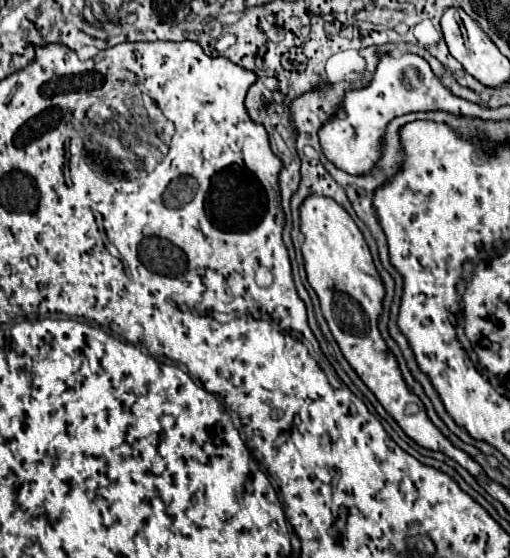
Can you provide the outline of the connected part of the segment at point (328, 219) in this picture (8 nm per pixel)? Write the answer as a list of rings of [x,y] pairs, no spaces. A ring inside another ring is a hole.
[[[309,195],[305,203],[301,203],[301,233],[305,235],[301,253],[305,261],[307,281],[319,297],[323,317],[329,323],[329,329],[339,343],[341,353],[361,377],[361,381],[371,389],[377,401],[385,407],[385,411],[399,423],[399,427],[407,437],[419,443],[425,449],[441,451],[453,461],[457,461],[463,469],[467,469],[475,479],[479,479],[479,463],[473,461],[467,453],[459,451],[449,439],[445,439],[439,429],[429,421],[421,401],[407,389],[399,365],[393,353],[387,349],[385,341],[379,335],[377,319],[381,315],[381,301],[385,295],[385,287],[381,277],[373,265],[369,247],[351,219],[351,215],[335,201],[325,199],[323,195]],[[407,405],[417,405],[419,411],[405,415]]]

